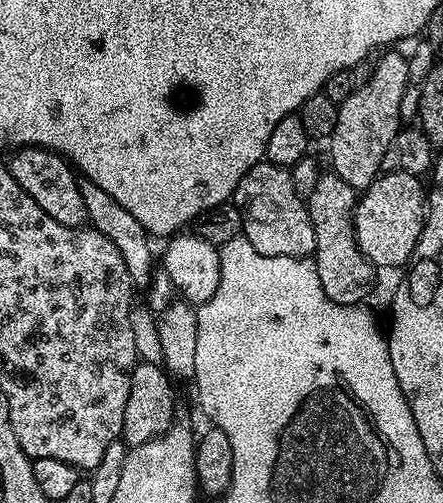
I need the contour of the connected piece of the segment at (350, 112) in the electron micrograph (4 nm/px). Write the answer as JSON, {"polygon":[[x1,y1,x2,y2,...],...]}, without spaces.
{"polygon":[[386,51,374,65,367,81,363,80,358,90,344,103,339,105,336,115,336,131,328,139,330,145,330,161,333,172,344,179,356,191,365,191,382,173,382,160,388,143,398,133,400,122,401,96,411,84,409,63,405,56]]}

